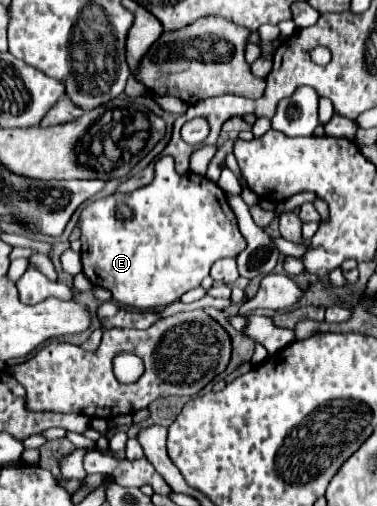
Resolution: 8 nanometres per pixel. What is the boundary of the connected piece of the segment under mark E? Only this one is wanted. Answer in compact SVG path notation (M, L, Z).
M171 156L160 157L155 164L155 180L151 182L151 186L147 188L139 188L135 192L129 192L129 194L121 194L121 192L115 192L111 196L105 196L105 198L99 198L95 202L91 202L89 206L85 206L81 210L81 216L79 216L79 226L81 226L81 264L83 264L83 274L93 282L93 286L101 286L105 290L109 290L113 294L113 300L117 304L123 304L123 306L131 306L131 308L137 308L137 310L149 310L149 308L159 308L159 306L167 306L175 300L181 298L183 292L191 290L191 288L197 288L201 286L201 280L205 276L209 276L209 270L213 266L215 260L219 258L235 258L237 254L241 254L245 250L245 238L243 234L239 232L237 228L237 218L233 216L233 210L229 208L227 204L227 194L215 184L211 182L209 178L205 176L199 176L195 172L187 172L187 174L177 174L175 172L174 159Z

